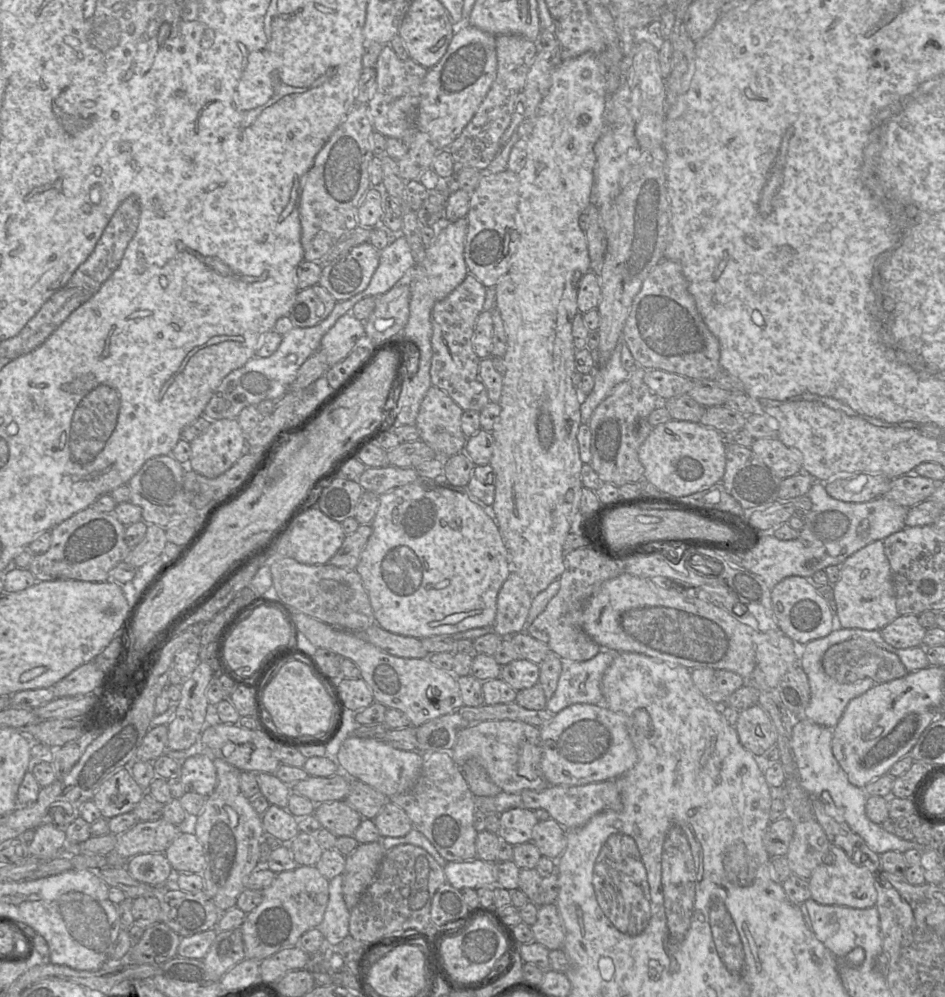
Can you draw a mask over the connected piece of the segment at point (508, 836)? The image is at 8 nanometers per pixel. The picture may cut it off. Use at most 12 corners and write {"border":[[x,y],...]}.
{"border":[[534,810],[500,814],[498,836],[511,845],[531,841]]}

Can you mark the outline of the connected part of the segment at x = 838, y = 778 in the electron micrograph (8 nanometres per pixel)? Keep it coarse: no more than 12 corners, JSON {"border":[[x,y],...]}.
{"border":[[796,720],[791,747],[810,798],[828,792],[879,855],[924,846],[868,819],[868,795],[833,754],[832,729]]}

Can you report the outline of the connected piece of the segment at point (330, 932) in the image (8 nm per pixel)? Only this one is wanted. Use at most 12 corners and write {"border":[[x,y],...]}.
{"border":[[343,876],[329,880],[329,898],[316,927],[331,944],[349,935]]}

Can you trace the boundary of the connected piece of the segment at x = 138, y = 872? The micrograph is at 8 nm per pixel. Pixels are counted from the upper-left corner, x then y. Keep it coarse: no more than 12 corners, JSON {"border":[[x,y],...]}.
{"border":[[164,853],[137,854],[125,867],[134,879],[165,886],[173,868]]}

